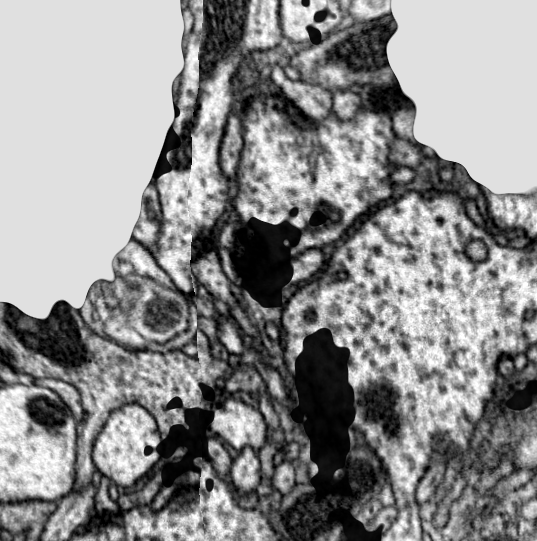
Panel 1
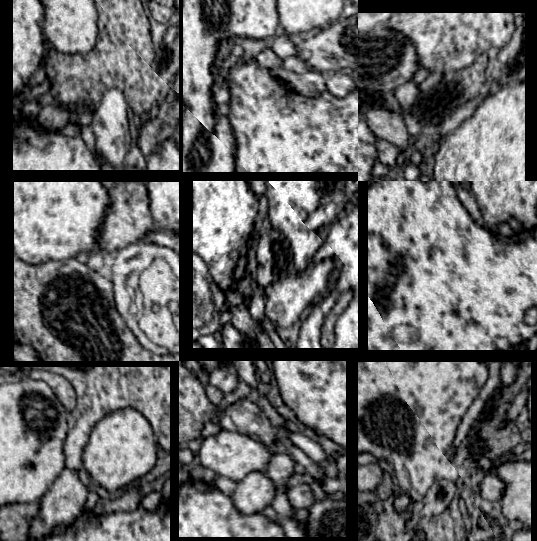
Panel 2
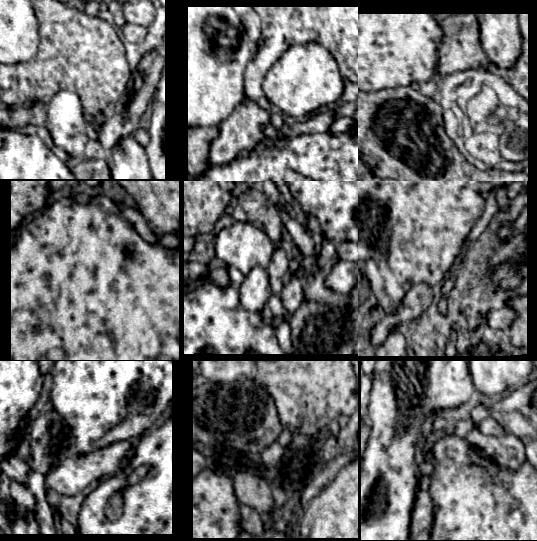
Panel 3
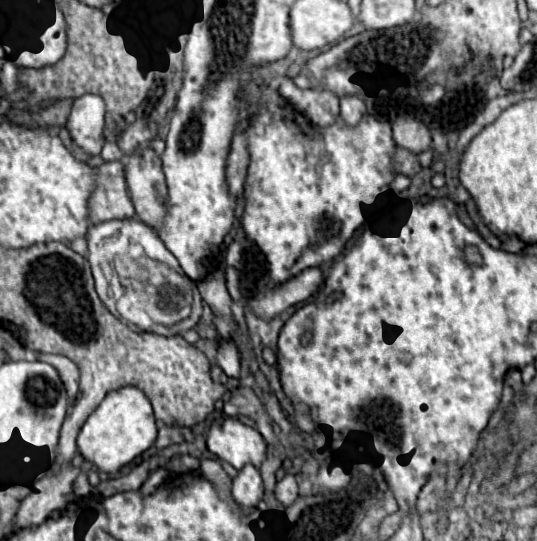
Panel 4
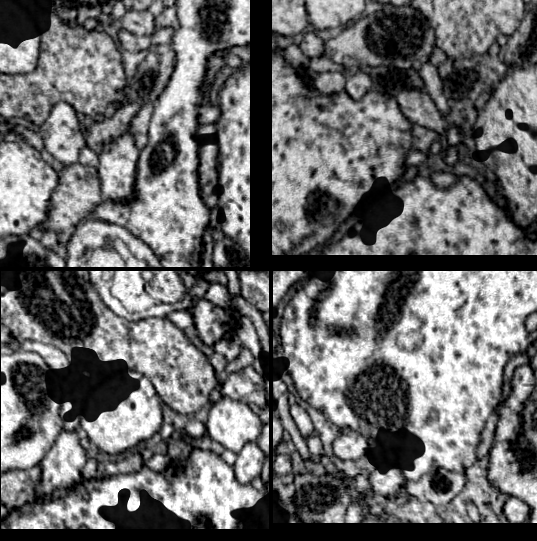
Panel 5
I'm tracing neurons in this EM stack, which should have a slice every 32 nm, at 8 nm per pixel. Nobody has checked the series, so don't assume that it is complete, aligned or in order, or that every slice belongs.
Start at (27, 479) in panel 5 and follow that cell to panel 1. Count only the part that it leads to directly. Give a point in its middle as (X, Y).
(30, 518)

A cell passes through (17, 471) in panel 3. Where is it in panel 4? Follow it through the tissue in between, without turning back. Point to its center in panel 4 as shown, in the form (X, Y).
(215, 294)

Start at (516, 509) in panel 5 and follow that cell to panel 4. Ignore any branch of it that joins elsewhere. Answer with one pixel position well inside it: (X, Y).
(525, 517)

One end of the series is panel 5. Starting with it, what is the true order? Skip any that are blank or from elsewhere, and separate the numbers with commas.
5, 2, 3, 4, 1

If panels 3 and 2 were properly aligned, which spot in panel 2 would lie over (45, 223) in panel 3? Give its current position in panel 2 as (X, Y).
(383, 188)

